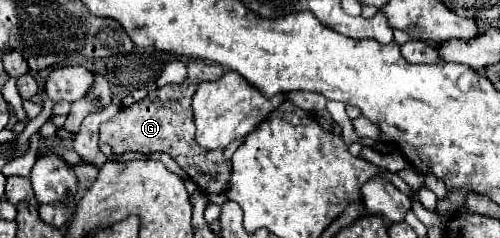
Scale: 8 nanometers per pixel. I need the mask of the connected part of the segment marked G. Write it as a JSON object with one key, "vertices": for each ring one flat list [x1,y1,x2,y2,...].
{"vertices":[[203,60,187,62,187,70,189,72,183,84,169,84,169,86,157,88,149,92,145,100,133,102,129,108,121,108,115,118,107,120,101,126,101,142,109,144,115,154,129,152,129,150,143,152,143,154,165,152,193,178,193,182,205,194,227,192,229,176,231,176,231,162,223,158,223,150,207,152,193,142,195,124,193,124,193,112,191,112,191,96,197,90,197,86,209,78,219,80,225,70,221,66,215,66]]}

